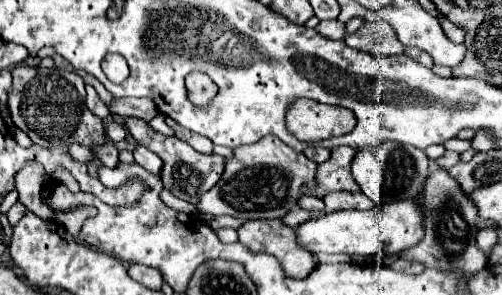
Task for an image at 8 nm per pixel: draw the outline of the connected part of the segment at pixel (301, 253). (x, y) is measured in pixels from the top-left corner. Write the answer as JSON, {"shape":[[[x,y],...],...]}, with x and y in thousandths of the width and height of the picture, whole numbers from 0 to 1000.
{"shape":[[[560,746],[544,753],[488,753],[476,780],[476,820],[504,854],[544,861],[572,936],[612,942],[635,888],[624,861],[592,827],[588,780],[568,766]]]}

